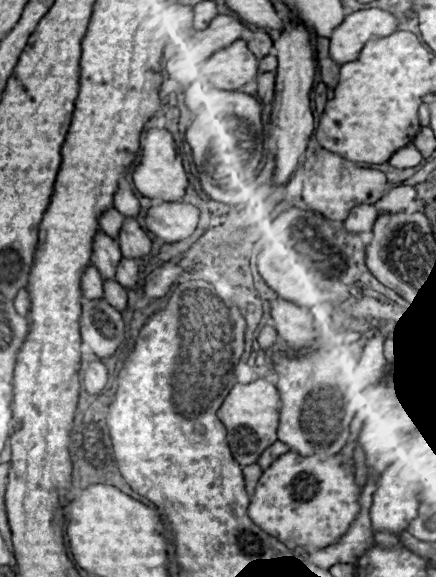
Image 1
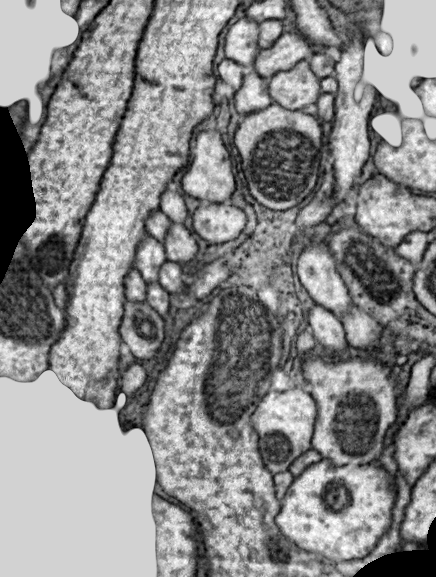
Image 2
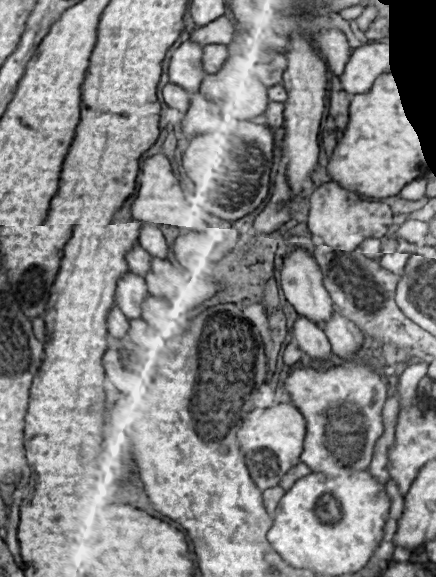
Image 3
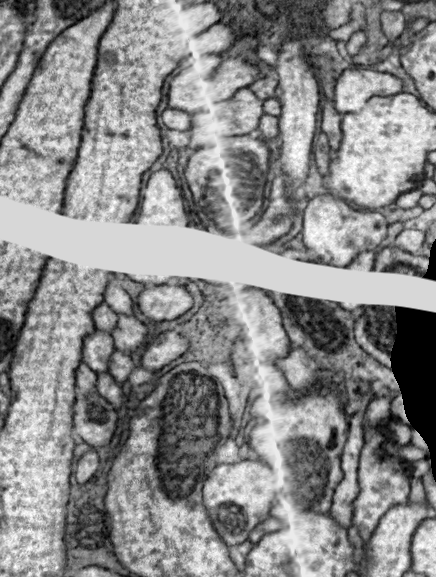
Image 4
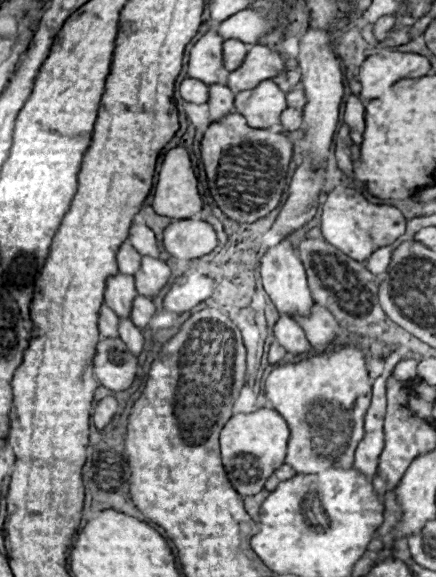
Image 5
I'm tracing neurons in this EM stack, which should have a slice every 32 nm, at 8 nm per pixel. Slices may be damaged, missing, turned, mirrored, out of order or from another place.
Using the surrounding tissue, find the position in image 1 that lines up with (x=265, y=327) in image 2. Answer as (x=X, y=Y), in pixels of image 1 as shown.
(x=226, y=321)

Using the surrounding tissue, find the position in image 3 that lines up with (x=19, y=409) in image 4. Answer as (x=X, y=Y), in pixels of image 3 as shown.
(x=52, y=354)

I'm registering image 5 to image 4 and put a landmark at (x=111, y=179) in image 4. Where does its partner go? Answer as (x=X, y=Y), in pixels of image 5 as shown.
(x=126, y=157)

